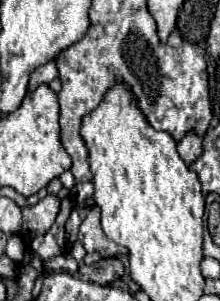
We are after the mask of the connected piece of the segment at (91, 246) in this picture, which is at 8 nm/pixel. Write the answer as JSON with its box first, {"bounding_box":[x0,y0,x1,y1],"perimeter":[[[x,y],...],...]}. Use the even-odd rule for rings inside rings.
{"bounding_box":[80,207,128,257],"perimeter":[[[90,207],[86,219],[82,221],[80,225],[80,239],[84,243],[84,249],[88,253],[100,253],[102,257],[116,257],[116,255],[128,255],[128,249],[126,247],[120,247],[116,243],[112,243],[102,227],[100,227],[100,207]]]}

